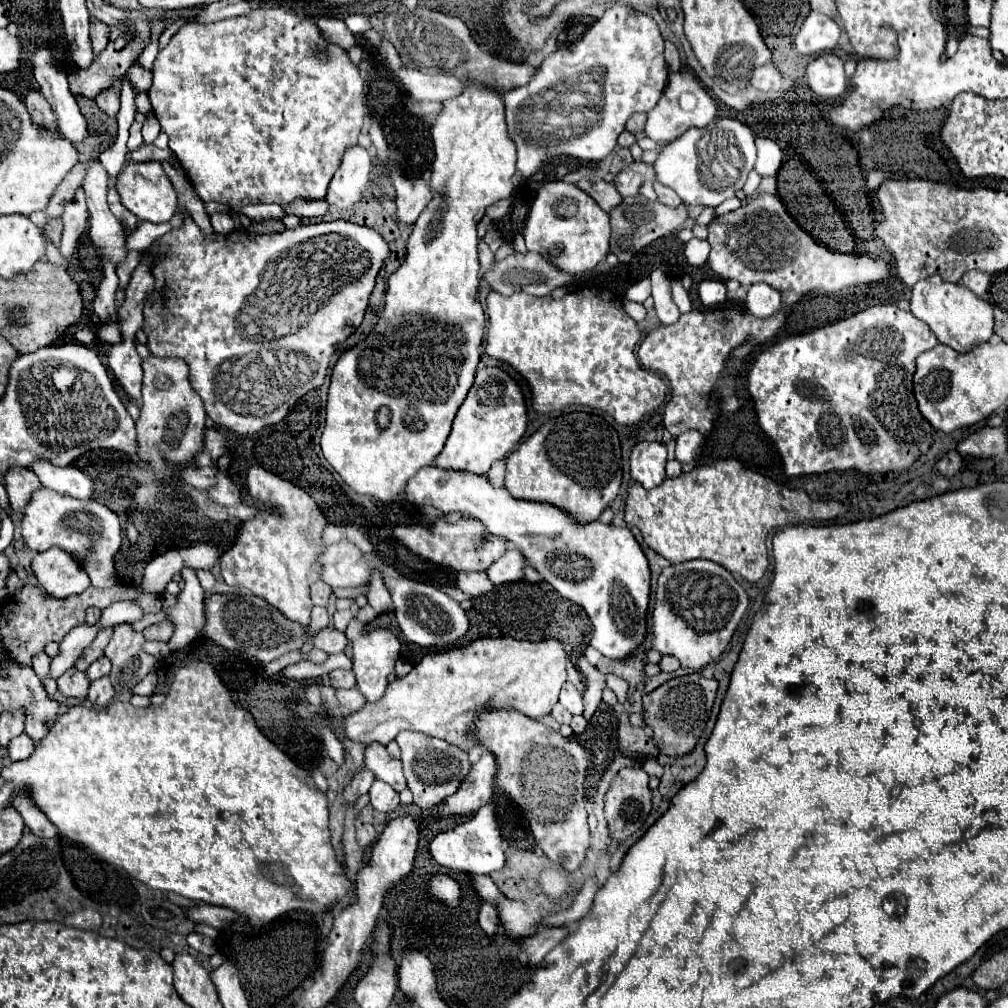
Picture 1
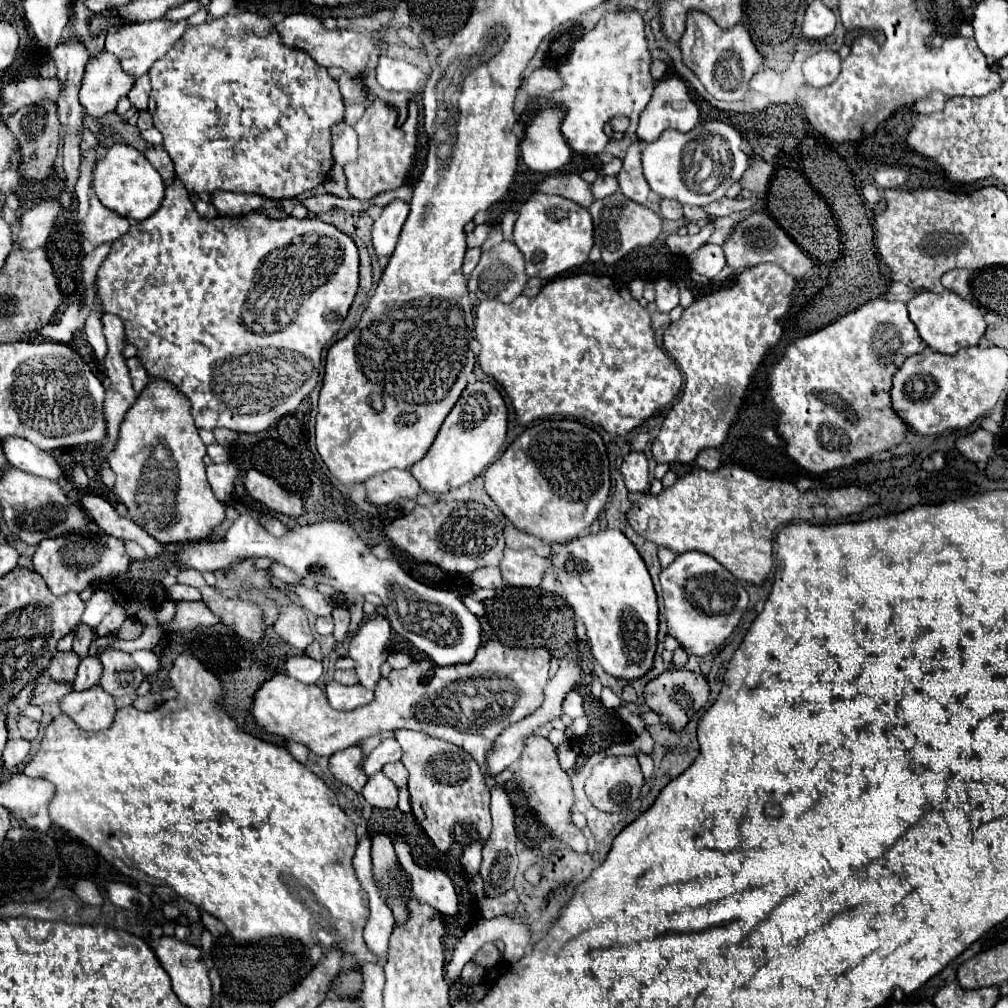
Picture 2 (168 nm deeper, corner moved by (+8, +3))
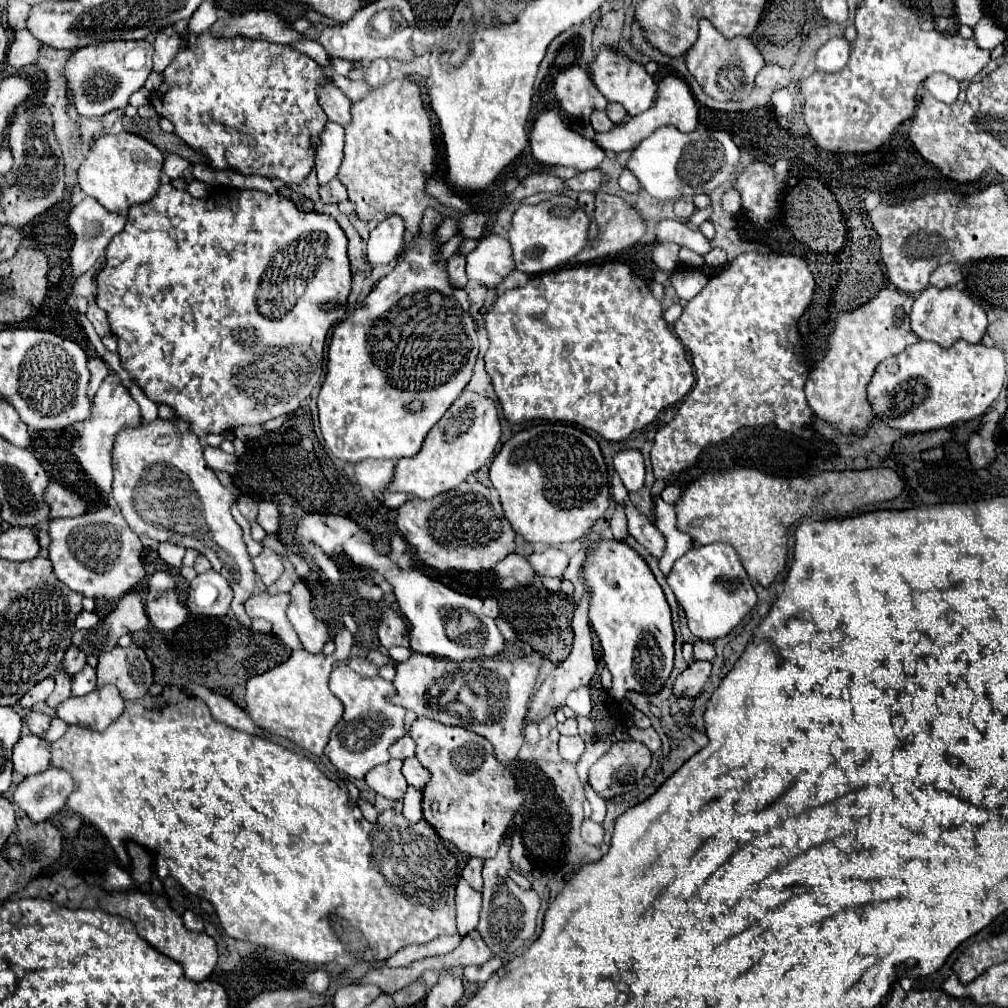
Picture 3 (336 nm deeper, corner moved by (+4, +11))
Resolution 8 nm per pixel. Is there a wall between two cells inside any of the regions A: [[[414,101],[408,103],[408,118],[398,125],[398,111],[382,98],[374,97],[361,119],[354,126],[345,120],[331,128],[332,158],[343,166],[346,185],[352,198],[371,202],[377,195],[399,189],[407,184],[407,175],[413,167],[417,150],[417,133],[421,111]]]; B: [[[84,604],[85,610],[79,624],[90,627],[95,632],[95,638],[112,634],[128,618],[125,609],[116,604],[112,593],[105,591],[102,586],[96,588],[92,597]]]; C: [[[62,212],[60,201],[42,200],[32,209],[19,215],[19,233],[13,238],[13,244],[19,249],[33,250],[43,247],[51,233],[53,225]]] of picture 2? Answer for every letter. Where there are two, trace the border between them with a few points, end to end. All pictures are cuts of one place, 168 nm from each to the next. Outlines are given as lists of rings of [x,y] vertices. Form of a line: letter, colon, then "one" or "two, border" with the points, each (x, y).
A: two, border (353, 126), (352, 128), (357, 138), (357, 154), (352, 161), (343, 166)
B: two, border (115, 603), (104, 615), (94, 631)
C: one

